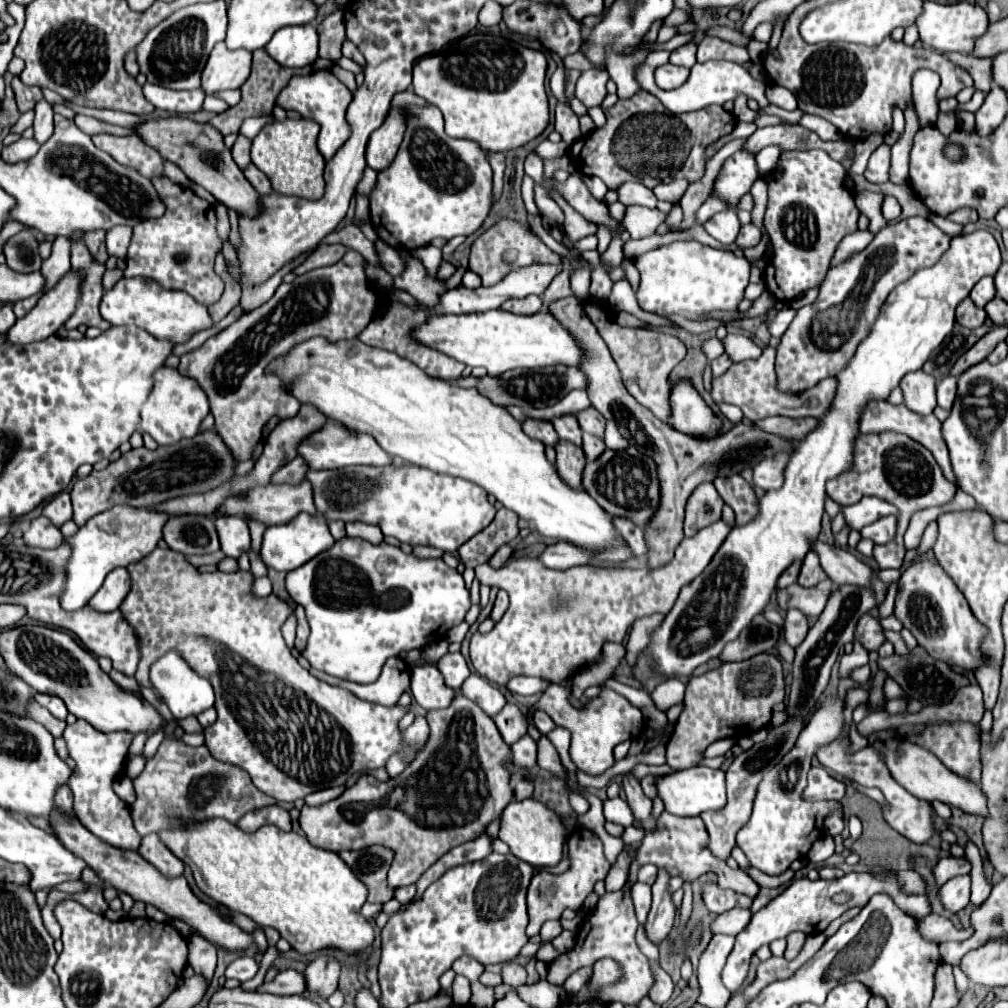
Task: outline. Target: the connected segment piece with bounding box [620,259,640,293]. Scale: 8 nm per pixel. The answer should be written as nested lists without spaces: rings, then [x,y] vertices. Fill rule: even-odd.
[[[623,259],[620,266],[624,270],[626,277],[628,278],[634,292],[636,293],[640,281],[640,275],[634,265],[634,262],[629,259]]]

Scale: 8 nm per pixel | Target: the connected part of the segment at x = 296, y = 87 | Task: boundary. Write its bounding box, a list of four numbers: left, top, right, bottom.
[276,70,352,160]

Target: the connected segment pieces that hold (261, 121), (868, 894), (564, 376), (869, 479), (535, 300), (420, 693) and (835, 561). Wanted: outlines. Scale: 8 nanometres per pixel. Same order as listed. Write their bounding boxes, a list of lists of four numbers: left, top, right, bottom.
[[240,114,274,138],[722,874,930,992],[458,364,586,412],[826,432,956,568],[500,296,542,314],[412,666,456,712],[810,540,886,604]]

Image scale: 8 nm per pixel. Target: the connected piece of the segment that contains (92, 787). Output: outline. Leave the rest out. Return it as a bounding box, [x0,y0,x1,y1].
[64,720,140,850]

